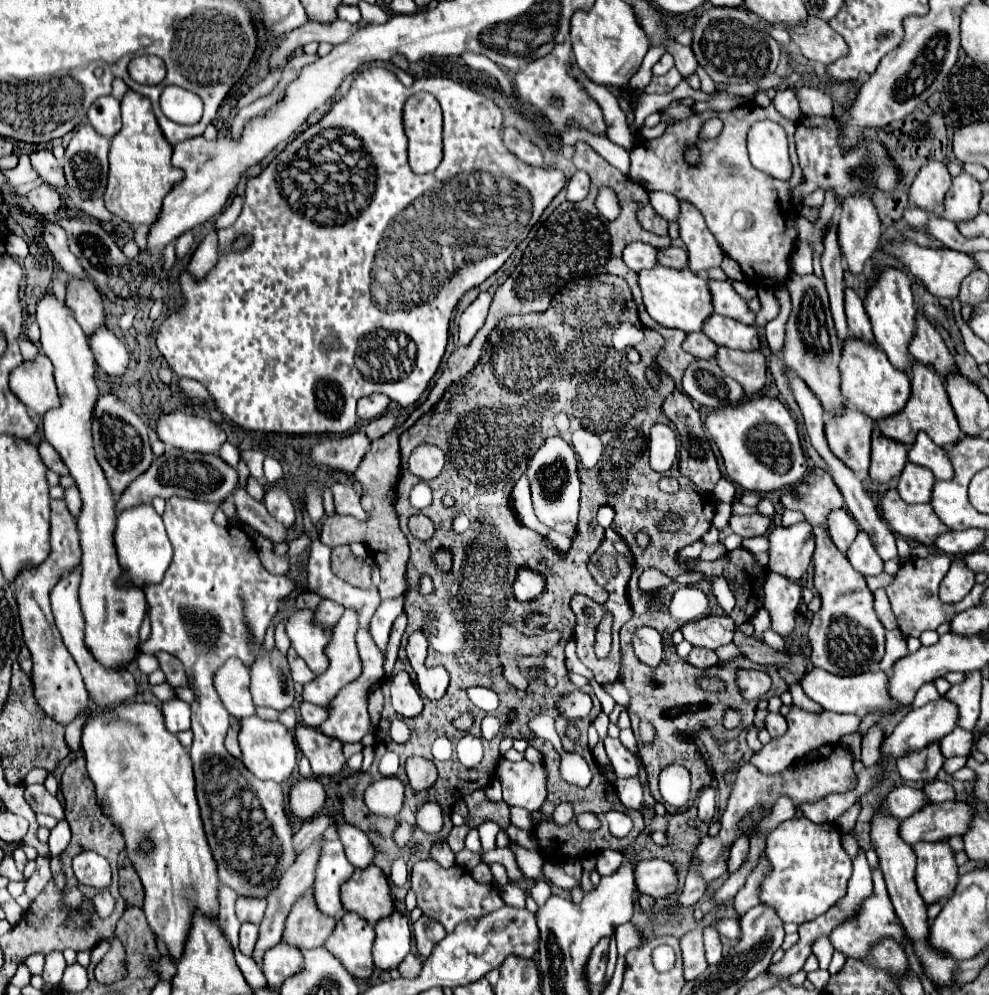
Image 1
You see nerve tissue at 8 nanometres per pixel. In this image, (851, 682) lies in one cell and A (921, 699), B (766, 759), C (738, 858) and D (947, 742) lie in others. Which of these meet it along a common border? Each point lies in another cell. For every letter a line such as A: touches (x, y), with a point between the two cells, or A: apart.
A: apart
B: touches (842, 713)
C: apart
D: apart

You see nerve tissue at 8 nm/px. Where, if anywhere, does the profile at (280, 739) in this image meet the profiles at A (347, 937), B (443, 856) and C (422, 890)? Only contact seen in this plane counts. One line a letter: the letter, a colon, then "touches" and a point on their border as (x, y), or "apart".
A: apart
B: apart
C: apart

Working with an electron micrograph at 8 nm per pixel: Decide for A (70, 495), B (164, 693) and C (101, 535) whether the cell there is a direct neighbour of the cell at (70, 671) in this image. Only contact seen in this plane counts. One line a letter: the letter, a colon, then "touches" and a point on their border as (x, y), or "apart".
A: touches (68, 509)
B: apart
C: touches (79, 539)

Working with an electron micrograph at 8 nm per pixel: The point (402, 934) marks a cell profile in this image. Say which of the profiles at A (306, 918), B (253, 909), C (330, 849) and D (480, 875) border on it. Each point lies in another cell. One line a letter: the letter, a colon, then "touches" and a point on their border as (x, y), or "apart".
A: apart
B: apart
C: apart
D: apart

